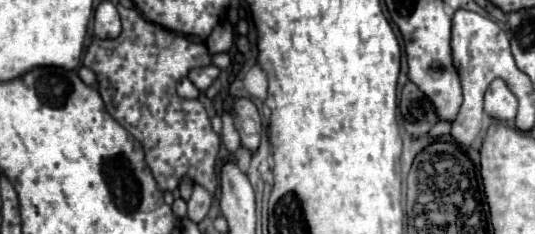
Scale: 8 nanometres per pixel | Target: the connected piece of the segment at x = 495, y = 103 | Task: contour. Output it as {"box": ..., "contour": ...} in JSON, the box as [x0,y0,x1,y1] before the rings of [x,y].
{"box":[484,79,518,123],"contour":[[[494,79],[484,97],[484,109],[492,119],[510,123],[518,111],[518,99],[502,79]]]}

